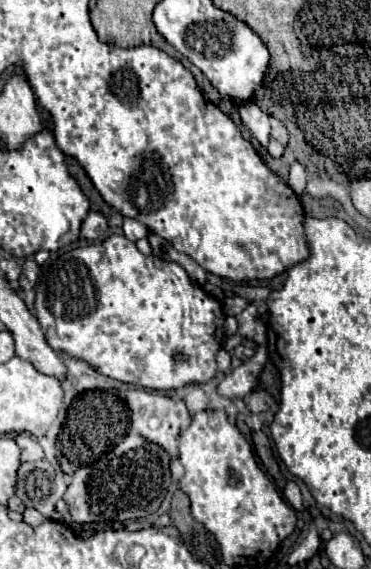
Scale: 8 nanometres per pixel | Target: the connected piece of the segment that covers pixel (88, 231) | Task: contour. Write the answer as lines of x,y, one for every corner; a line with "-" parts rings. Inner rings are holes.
88,212
80,226
80,236
90,242
100,242
106,236
106,230
108,230
106,218
100,212

